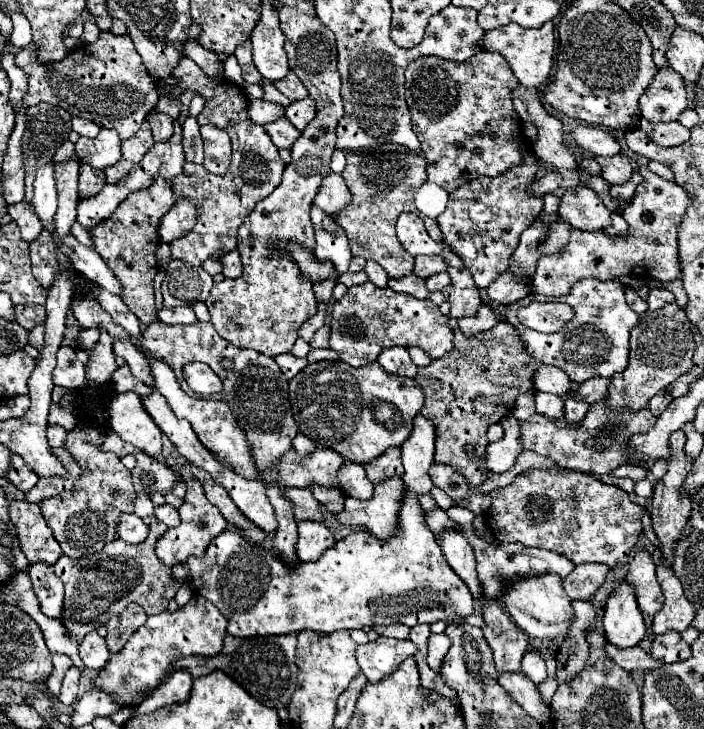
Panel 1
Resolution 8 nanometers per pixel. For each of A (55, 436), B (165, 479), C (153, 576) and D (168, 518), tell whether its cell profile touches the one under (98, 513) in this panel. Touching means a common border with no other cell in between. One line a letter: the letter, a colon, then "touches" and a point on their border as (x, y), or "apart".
A: touches (66, 438)
B: touches (132, 483)
C: touches (90, 554)
D: apart

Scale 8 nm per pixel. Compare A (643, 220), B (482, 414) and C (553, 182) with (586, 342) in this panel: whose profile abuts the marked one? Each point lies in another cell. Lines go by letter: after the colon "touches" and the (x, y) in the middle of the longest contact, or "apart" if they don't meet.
A: touches (582, 279)
B: touches (523, 342)
C: apart

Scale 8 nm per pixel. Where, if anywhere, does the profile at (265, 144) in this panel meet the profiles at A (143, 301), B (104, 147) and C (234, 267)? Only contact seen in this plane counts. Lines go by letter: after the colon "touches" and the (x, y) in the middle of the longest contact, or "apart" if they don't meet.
A: touches (172, 191)
B: apart
C: touches (228, 251)

